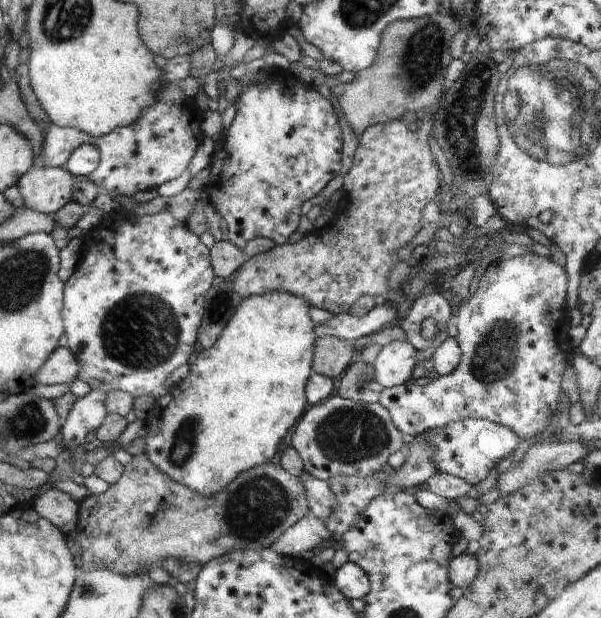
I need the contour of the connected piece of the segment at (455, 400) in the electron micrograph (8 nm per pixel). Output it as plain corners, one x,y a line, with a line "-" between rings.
522,253
522,255
516,255
512,259
504,257
504,265
496,265
494,263
494,269
490,269
490,277
486,277
486,285
480,285
480,289
475,292
475,295
470,295
467,300
461,302
458,309
458,315
455,316
455,325
457,326
458,333
456,333
456,341
461,346
461,363
458,367
450,373
450,375
439,376
438,379
431,380
430,383
424,386
416,385
414,380
397,385
391,388
384,388
381,391
381,396
378,397
380,405
385,406
389,413
392,415
393,424
397,426
402,433
405,433
409,438
413,436
421,435
424,432
428,432
429,429
436,429
444,427
450,423
456,421
464,421
469,418
476,419
489,419
493,422
498,422
500,425
509,426
517,432
518,437
522,438
522,441
530,441
536,443
542,441
542,437
536,437
536,435
542,435
546,431
546,427
550,425
550,417
552,413
556,411
558,407
558,401
560,401
560,381
562,381
562,373
566,369
566,357
568,353
558,353
562,347
562,341
566,343
568,337
566,335
560,335
560,319
564,317
562,315
562,309
564,309
564,303
566,303
566,283
569,283
569,277
566,277
566,271
564,267
560,267
558,263
554,263
552,259
548,259
548,256
532,255
532,253

